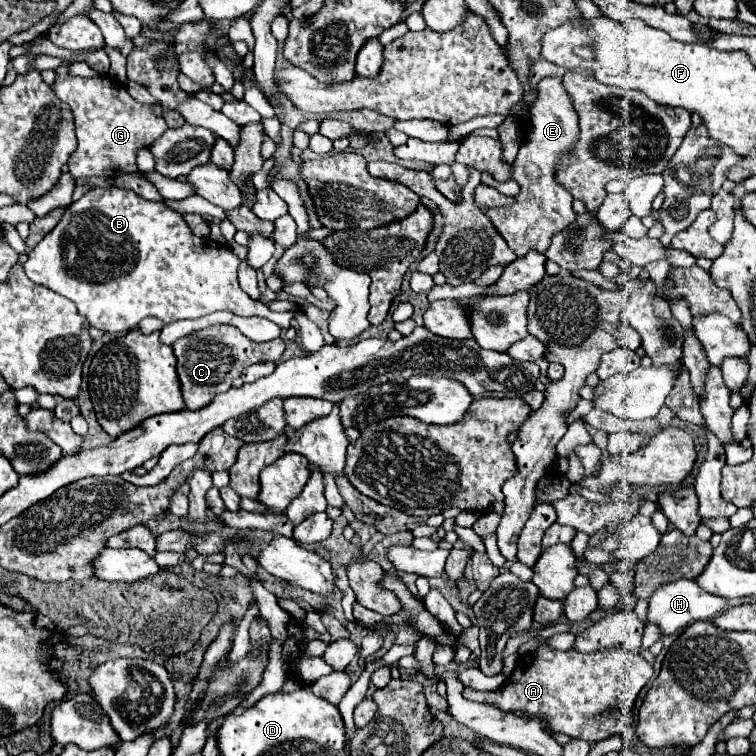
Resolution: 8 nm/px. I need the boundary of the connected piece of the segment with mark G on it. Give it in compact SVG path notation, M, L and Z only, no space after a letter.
M60 64L56 72L54 92L70 106L76 120L78 148L72 152L68 166L74 178L84 176L118 176L124 172L136 172L136 152L152 146L152 142L168 130L164 118L156 118L150 106L140 104L128 92L120 92L120 84L106 78L82 78L72 76L70 64Z

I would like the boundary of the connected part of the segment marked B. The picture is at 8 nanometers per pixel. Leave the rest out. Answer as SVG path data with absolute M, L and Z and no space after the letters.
M112 186L88 190L80 200L72 202L56 228L50 230L30 252L24 270L32 282L72 300L78 306L78 312L88 318L90 326L102 332L134 330L146 316L160 318L168 324L184 318L200 318L216 310L230 310L238 316L264 317L281 328L290 328L294 317L292 312L271 311L240 288L236 278L238 264L240 260L236 254L224 244L210 240L208 246L204 238L194 236L182 214L170 210L162 202L152 202L132 190Z

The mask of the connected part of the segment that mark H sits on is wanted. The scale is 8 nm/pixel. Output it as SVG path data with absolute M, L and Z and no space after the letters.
M676 580L672 584L658 588L658 592L652 594L650 606L648 606L648 622L656 622L662 628L662 634L672 634L678 628L690 626L698 620L710 620L710 618L718 616L726 606L728 606L728 598L708 594L704 588L700 588L698 582Z

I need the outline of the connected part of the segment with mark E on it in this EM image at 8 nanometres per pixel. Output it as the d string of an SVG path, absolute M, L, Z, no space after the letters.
M542 78L538 88L540 100L530 108L532 126L512 164L512 180L520 184L520 194L514 196L514 204L510 206L482 208L516 256L524 256L532 248L544 252L550 246L552 234L566 228L576 218L576 212L572 210L572 194L556 180L556 162L562 154L572 152L580 138L578 114L572 108L572 98L564 90L560 78Z

